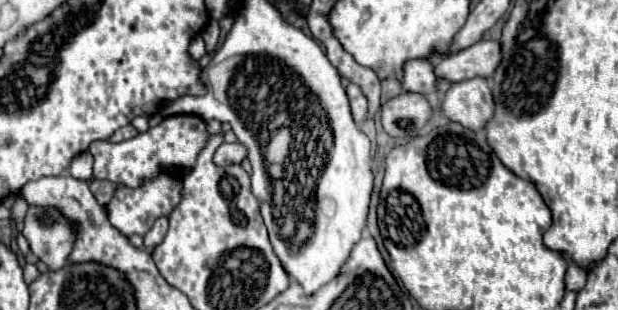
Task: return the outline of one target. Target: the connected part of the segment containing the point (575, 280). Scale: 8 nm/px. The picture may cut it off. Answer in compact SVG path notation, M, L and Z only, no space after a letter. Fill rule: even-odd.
M571 261L569 269L567 269L567 277L565 277L567 291L579 291L579 289L583 289L585 281L587 281L587 271L583 267L579 267L575 261Z

